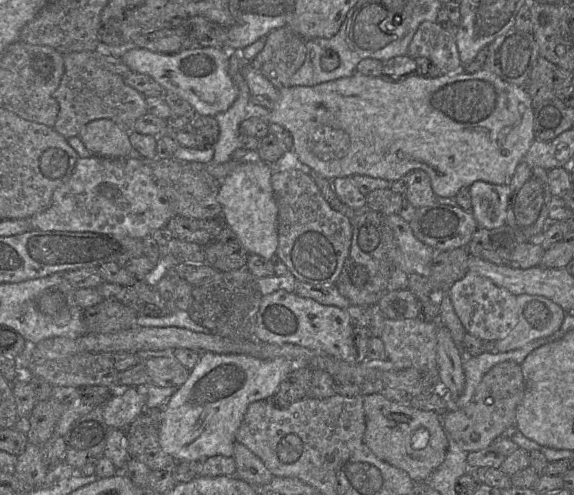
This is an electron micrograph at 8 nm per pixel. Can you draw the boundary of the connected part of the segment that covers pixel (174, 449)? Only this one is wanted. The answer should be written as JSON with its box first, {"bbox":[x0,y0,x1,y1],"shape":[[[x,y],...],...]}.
{"bbox":[159,354,296,462],"shape":[[[201,354],[197,365],[190,370],[188,379],[177,388],[162,407],[159,442],[162,450],[179,461],[202,462],[212,456],[233,457],[235,434],[248,406],[258,400],[272,399],[281,381],[296,367],[289,359],[278,357],[261,360],[242,354]]]}

